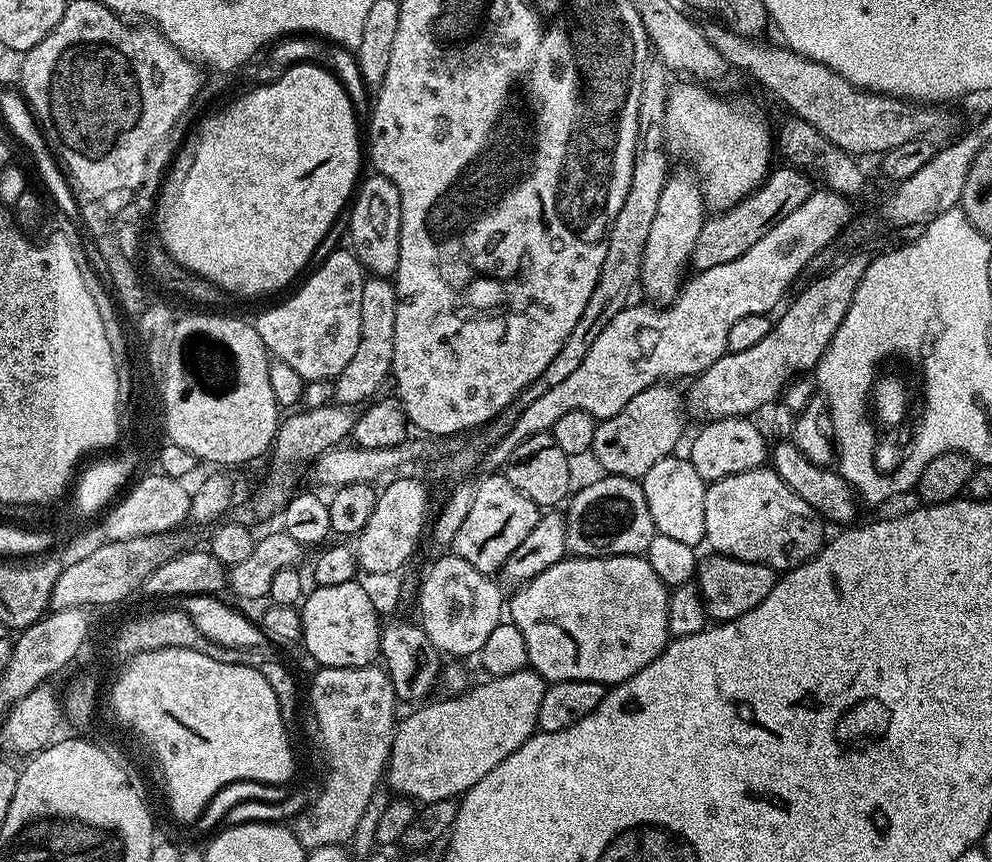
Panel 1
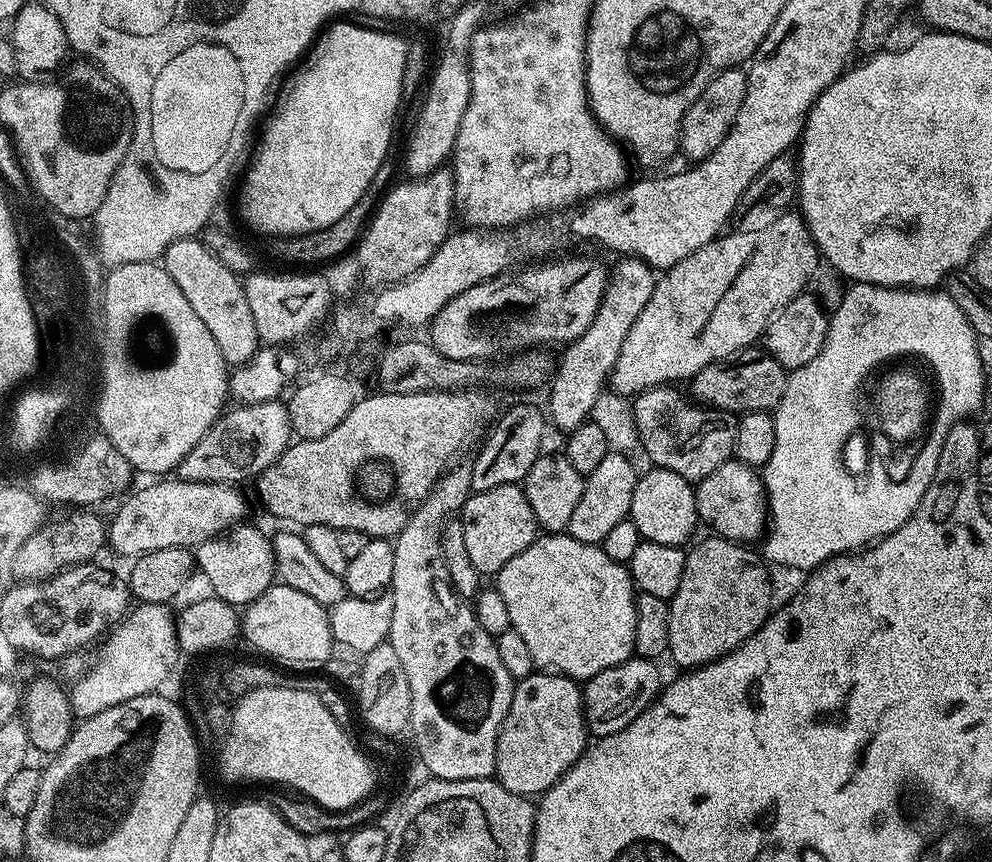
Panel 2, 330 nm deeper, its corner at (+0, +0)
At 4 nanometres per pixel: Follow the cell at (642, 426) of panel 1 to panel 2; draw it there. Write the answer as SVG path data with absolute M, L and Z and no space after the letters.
M766 350L754 351L741 351L727 360L715 361L706 366L691 379L691 395L701 405L716 408L719 412L743 414L775 409L786 390L788 372Z

